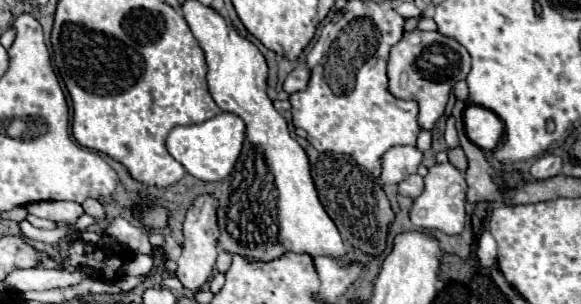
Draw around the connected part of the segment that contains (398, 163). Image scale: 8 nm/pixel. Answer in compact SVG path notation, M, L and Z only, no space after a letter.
M394 146L382 158L384 184L398 184L404 178L416 174L416 166L422 162L422 152L416 146Z

